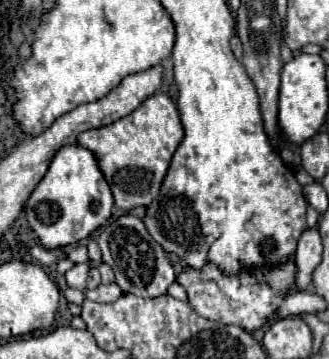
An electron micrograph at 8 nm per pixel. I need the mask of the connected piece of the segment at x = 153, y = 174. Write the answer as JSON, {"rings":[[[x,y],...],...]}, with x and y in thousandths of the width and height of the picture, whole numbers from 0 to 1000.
{"rings":[[[477,256],[392,323],[331,351],[246,368],[234,401],[289,429],[301,468],[337,518],[350,574],[368,585],[398,585],[410,574],[453,574],[477,552],[526,423],[550,390],[556,351],[538,295],[508,262]]]}

